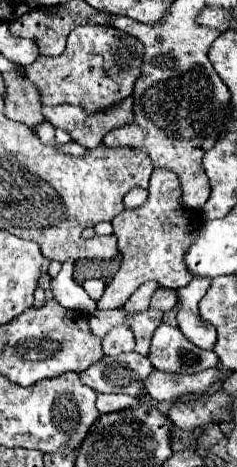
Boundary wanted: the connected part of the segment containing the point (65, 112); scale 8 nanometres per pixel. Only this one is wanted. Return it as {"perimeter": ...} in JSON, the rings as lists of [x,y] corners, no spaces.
{"perimeter":[[[127,97],[107,109],[87,113],[75,105],[43,105],[43,117],[53,125],[71,135],[73,141],[85,149],[95,149],[101,145],[107,131],[129,125],[133,121],[133,97]]]}

